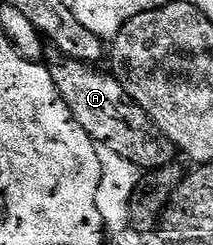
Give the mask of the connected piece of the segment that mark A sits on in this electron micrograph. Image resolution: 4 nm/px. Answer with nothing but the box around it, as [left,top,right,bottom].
[45,48,176,172]

